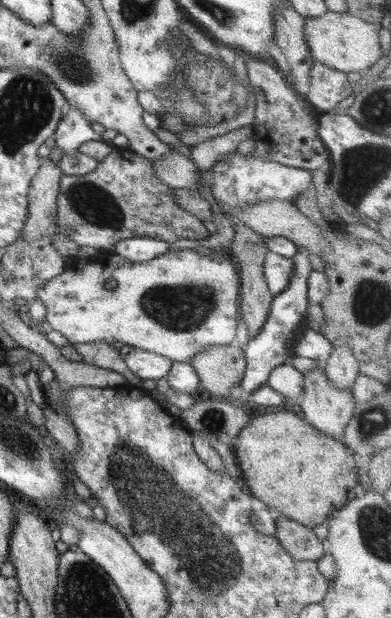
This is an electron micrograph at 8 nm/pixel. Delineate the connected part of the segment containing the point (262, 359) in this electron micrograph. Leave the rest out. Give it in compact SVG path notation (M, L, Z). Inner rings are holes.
M300 248L294 254L294 267L289 287L281 294L273 296L268 319L266 319L263 329L260 329L260 335L251 337L248 344L243 347L246 357L246 369L240 385L243 396L252 395L252 391L256 393L258 387L264 387L264 385L266 385L270 373L276 367L283 364L291 364L292 359L294 359L295 355L294 350L292 350L292 345L294 345L294 341L296 341L296 337L300 335L300 331L302 331L304 325L307 325L309 318L307 315L309 306L307 281L310 272L313 270L312 262L309 259L310 254L311 251L306 248Z

